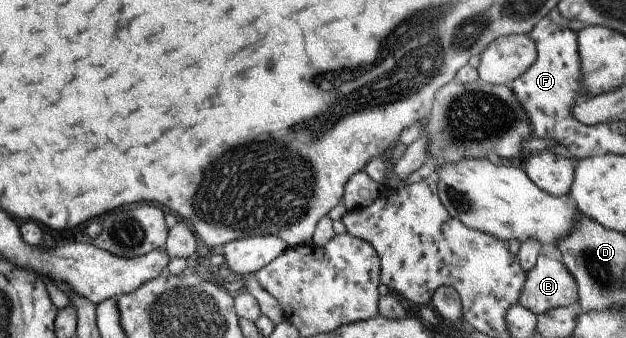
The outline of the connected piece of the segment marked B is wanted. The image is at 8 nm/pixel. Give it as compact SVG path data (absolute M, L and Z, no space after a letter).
M539 253L537 262L525 275L518 304L537 317L555 307L575 306L577 301L577 287L575 287L575 281L567 272L567 269L557 259L545 257L545 255Z

